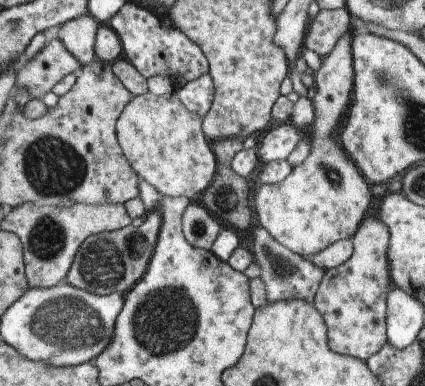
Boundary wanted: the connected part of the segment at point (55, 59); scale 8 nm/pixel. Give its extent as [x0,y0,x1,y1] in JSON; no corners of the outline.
[15,39,82,99]

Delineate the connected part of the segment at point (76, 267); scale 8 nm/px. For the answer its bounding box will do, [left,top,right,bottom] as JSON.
[64,216,158,295]

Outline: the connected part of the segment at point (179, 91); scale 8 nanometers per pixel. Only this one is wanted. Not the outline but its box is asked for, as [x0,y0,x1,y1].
[173,73,215,120]

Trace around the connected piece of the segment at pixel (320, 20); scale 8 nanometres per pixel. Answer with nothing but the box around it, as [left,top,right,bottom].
[303,8,351,58]

